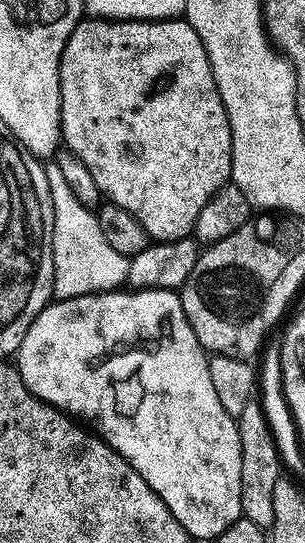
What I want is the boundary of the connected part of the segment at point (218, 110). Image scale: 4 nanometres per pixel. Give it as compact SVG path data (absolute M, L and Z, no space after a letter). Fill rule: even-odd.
M82 17L61 53L61 137L95 179L102 195L131 212L150 239L174 242L194 233L203 204L230 181L233 172L231 124L203 48L191 24L176 18L159 22L115 22Z

